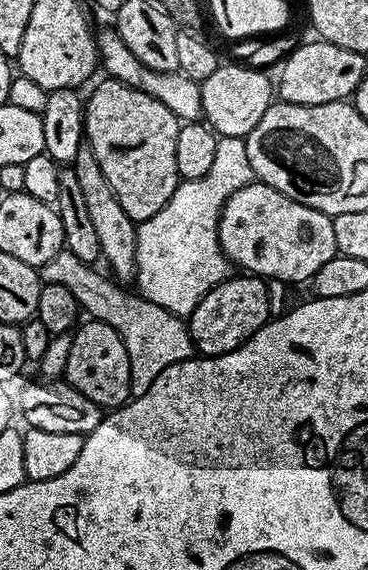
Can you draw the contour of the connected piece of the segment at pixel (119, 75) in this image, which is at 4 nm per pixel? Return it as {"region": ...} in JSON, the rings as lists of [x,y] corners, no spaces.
{"region":[[[108,28],[96,34],[96,48],[99,65],[108,73],[105,75],[111,81],[121,82],[138,92],[154,96],[162,104],[166,104],[166,108],[170,108],[170,112],[174,112],[174,116],[179,118],[181,123],[197,121],[203,115],[199,82],[179,72],[158,72],[154,68],[146,68],[146,64],[142,64],[142,60],[138,60],[138,56],[134,56],[134,52],[126,48],[122,36],[115,28]]]}

